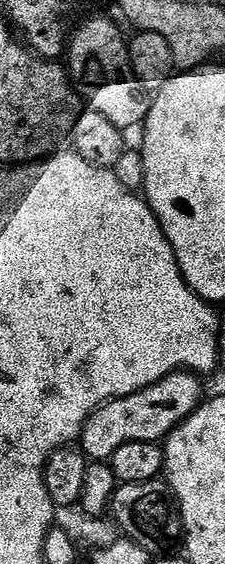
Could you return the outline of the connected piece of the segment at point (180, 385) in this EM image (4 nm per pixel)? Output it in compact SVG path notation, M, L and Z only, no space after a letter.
M191 371L171 373L142 391L126 393L106 402L93 413L80 432L78 441L83 453L93 462L108 463L122 443L163 442L177 425L181 425L202 404L205 394L200 381L201 378Z

